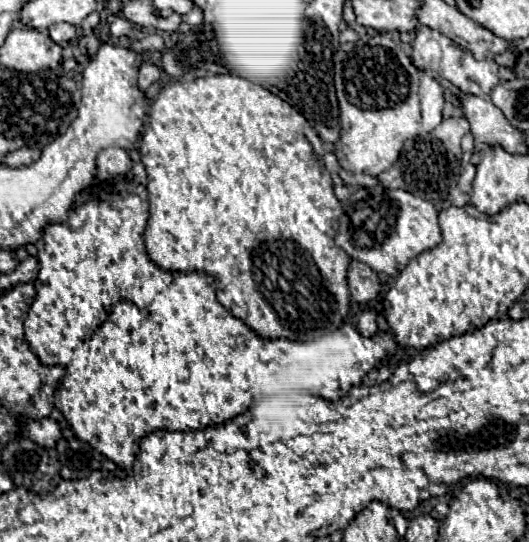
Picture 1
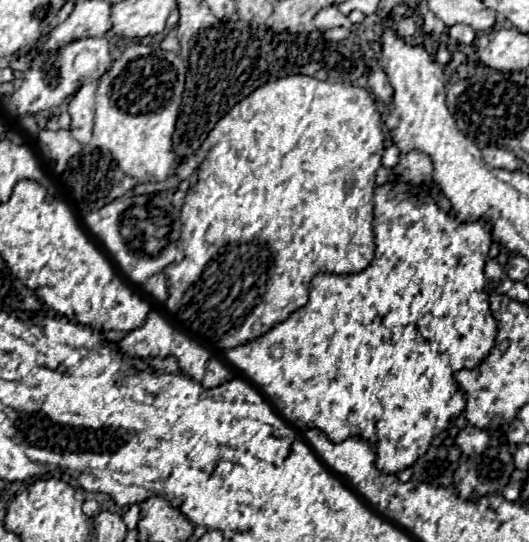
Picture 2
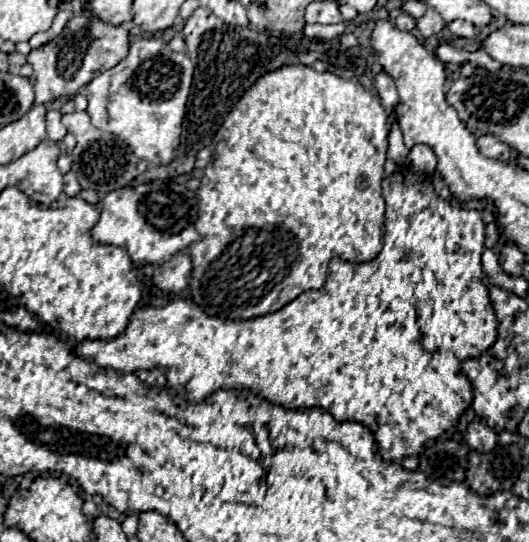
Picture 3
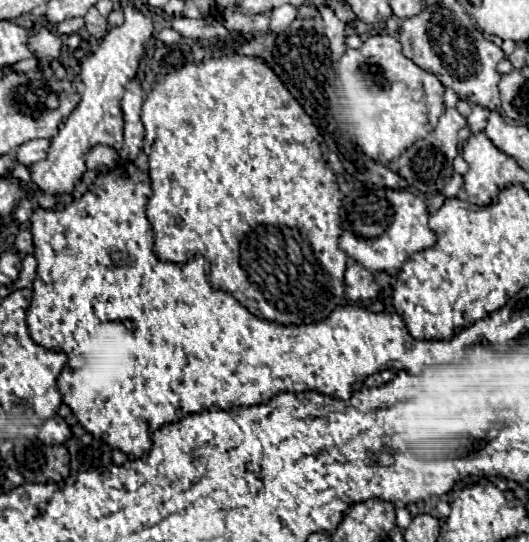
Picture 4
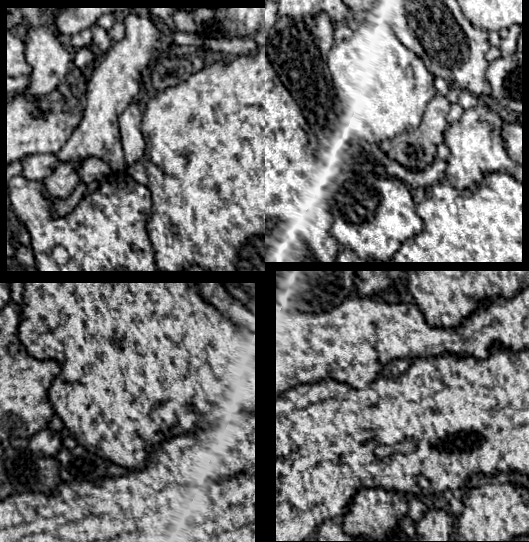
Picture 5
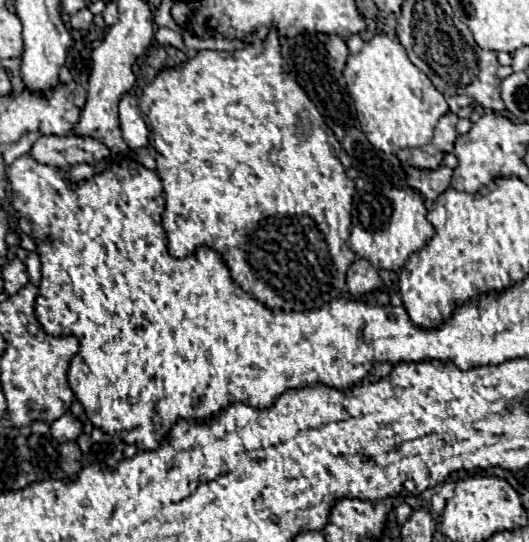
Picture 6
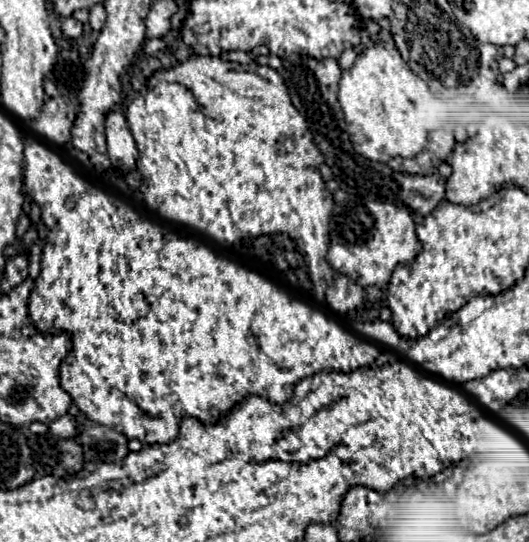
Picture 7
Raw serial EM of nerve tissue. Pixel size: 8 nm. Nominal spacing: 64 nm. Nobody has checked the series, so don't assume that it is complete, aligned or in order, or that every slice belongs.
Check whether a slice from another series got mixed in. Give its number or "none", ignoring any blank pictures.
none

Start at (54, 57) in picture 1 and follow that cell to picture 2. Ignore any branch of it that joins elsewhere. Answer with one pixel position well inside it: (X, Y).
(507, 50)

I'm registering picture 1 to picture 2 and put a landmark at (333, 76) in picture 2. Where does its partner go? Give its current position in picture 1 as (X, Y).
(189, 71)

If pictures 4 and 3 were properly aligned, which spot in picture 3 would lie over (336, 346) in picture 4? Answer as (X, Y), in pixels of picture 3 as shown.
(195, 338)

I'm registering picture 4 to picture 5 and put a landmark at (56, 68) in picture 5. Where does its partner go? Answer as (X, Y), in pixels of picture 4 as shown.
(50, 52)

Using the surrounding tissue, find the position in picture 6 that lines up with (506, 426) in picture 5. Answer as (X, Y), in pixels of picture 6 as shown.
(487, 428)

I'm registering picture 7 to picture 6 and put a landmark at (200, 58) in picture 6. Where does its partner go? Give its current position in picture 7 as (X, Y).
(195, 71)

